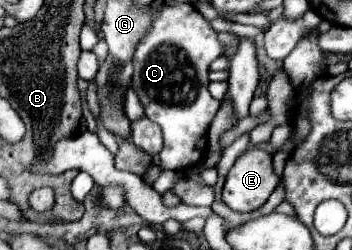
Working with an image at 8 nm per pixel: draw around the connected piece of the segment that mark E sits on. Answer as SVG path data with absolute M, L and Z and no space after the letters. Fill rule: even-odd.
M248 148L226 176L222 200L236 212L252 212L268 200L278 182L272 154L262 148Z

